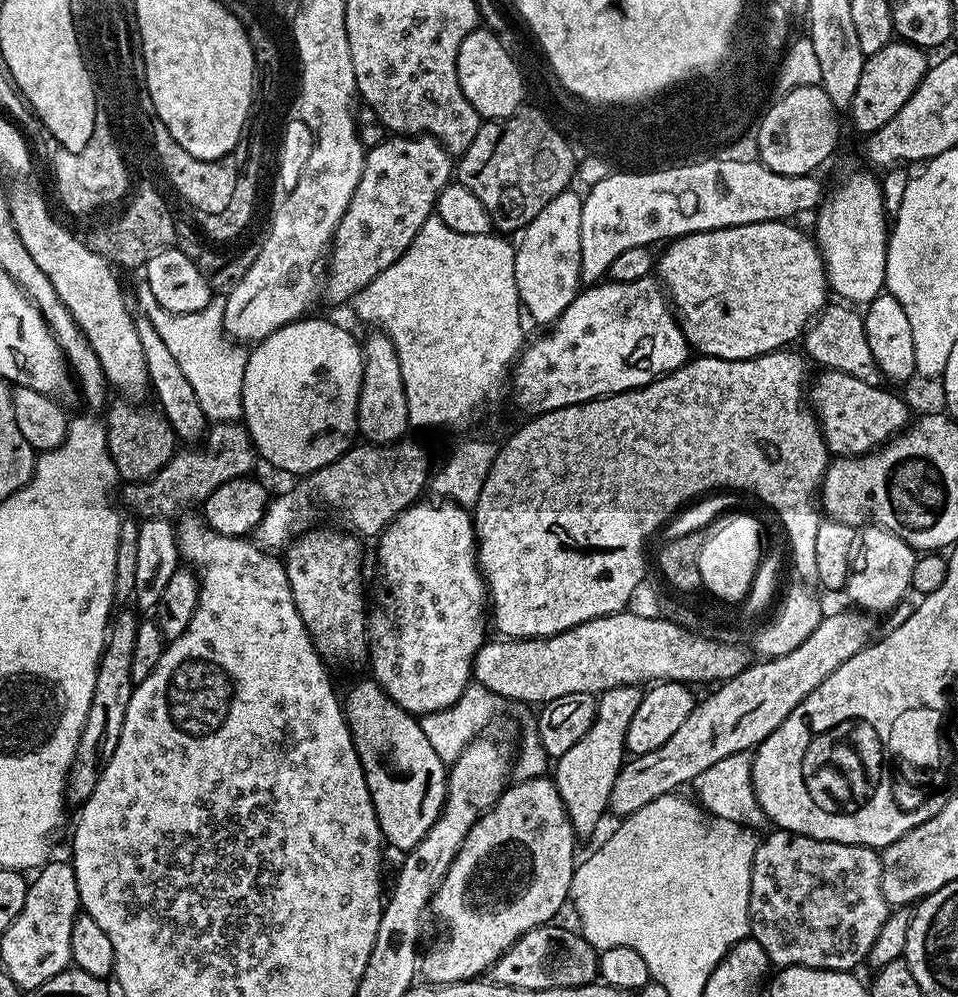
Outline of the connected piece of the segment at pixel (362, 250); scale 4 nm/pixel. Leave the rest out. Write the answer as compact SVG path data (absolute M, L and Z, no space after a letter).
M395 134L385 135L379 142L371 145L364 153L364 169L362 170L362 178L358 182L358 186L354 190L354 194L350 198L350 206L346 206L346 214L342 214L342 222L336 227L336 232L332 236L330 251L326 257L326 275L322 280L322 296L328 299L332 304L347 305L355 296L358 290L362 290L366 286L370 286L370 282L374 282L374 278L378 278L378 274L382 274L382 270L386 270L390 266L394 266L394 262L398 262L398 258L402 258L402 254L410 246L410 242L414 242L414 238L418 234L418 230L422 230L422 226L427 222L429 216L433 215L436 199L444 187L450 183L454 176L454 156L448 152L443 146L437 142L433 136L397 136Z

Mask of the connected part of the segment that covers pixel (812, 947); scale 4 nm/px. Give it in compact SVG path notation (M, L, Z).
M772 830L768 837L764 836L759 841L757 852L754 854L752 877L750 878L749 914L750 926L752 927L751 939L766 950L769 961L777 969L793 968L829 968L835 972L852 972L861 963L867 961L868 951L874 946L882 926L886 922L890 906L882 894L882 866L880 865L880 852L874 848L868 848L865 844L843 844L842 842L830 842L803 836L797 832L785 832L783 830Z

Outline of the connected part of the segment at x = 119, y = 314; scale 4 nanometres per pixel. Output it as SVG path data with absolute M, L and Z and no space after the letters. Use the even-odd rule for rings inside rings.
M20 188L8 196L8 205L14 226L18 230L18 238L26 246L30 258L38 262L42 274L50 278L54 290L58 290L58 298L70 310L74 322L82 330L86 342L98 356L102 364L104 379L109 385L117 388L117 393L128 398L140 398L149 391L148 371L146 370L146 354L142 354L142 342L138 339L136 320L124 301L124 292L116 281L113 265L104 257L88 247L80 236L76 237L68 228L63 228L52 217L48 204L36 192L28 188Z

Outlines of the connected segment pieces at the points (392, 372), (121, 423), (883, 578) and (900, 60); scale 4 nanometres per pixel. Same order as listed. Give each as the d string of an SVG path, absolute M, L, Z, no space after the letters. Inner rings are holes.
M380 330L373 333L373 336L368 341L365 339L362 344L364 373L362 390L358 394L356 426L359 435L367 443L387 446L405 439L409 435L410 425L406 410L406 394L402 386L402 370L398 367L398 354L387 334Z
M116 398L112 405L109 403L106 431L108 433L108 453L116 467L116 475L124 482L139 482L148 480L158 470L162 470L170 462L170 458L178 451L178 441L174 430L166 422L164 413L155 407L143 408L140 402L133 402L128 398Z
M868 526L863 531L858 536L858 559L848 573L846 593L856 603L853 605L865 613L888 612L904 595L909 595L912 586L910 574L914 574L918 553L885 528Z
M893 42L882 46L878 54L867 57L862 66L862 78L858 78L858 90L850 105L852 124L863 134L871 134L886 126L902 106L914 94L914 90L924 81L924 75L930 67L925 49L917 48L907 42Z

